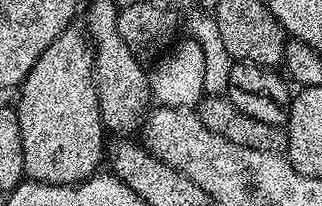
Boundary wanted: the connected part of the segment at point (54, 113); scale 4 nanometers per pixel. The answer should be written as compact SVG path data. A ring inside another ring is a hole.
M72 25L62 31L57 41L37 57L37 65L33 65L17 91L21 149L25 153L23 173L33 183L71 187L96 174L100 170L99 162L102 164L105 159L105 128L95 88L95 48L91 46L86 30L79 28L78 31L77 27Z

